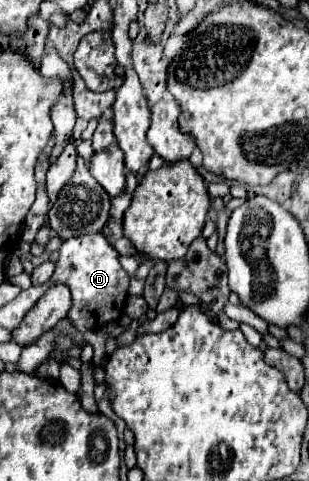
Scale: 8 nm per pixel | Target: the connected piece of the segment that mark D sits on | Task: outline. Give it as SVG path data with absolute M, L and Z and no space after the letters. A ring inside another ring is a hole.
M89 233L75 239L69 239L59 249L59 261L51 283L67 283L73 295L73 307L69 319L75 323L79 333L91 329L97 331L103 325L117 321L123 313L129 277L119 263L119 253L101 233Z

